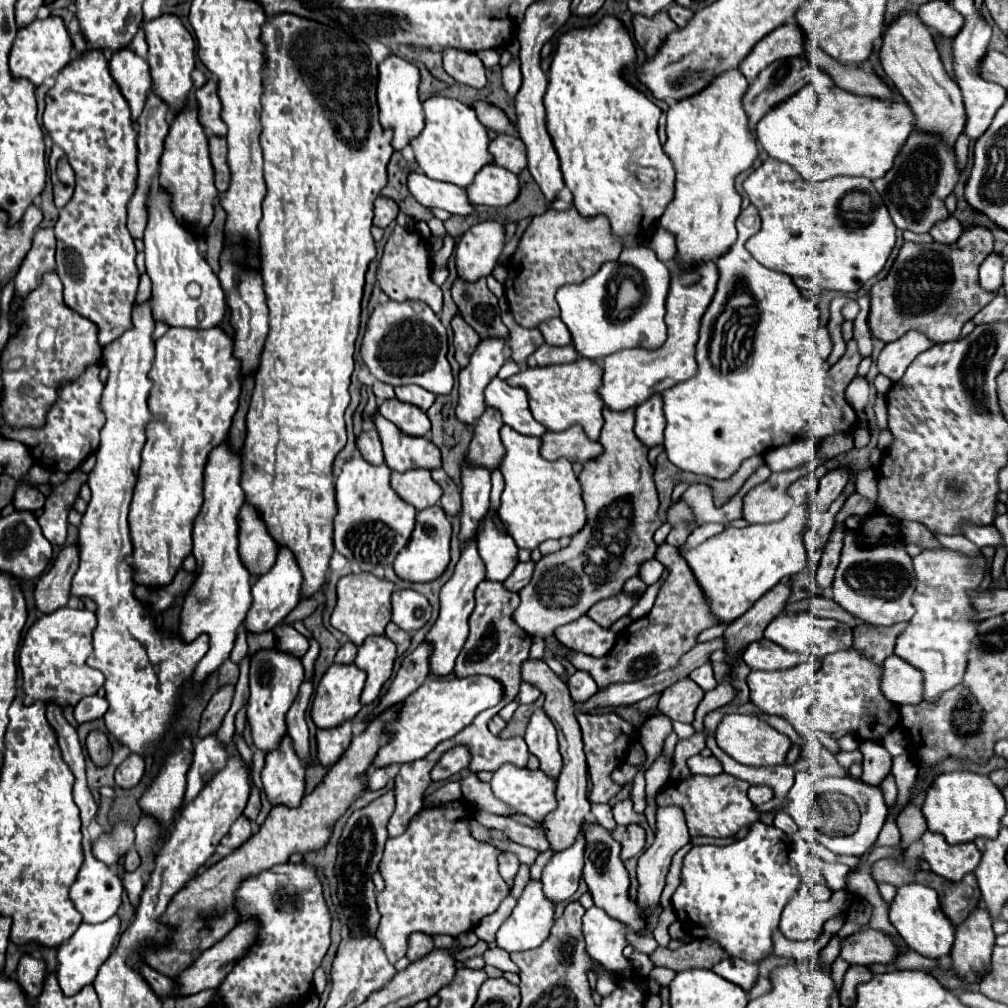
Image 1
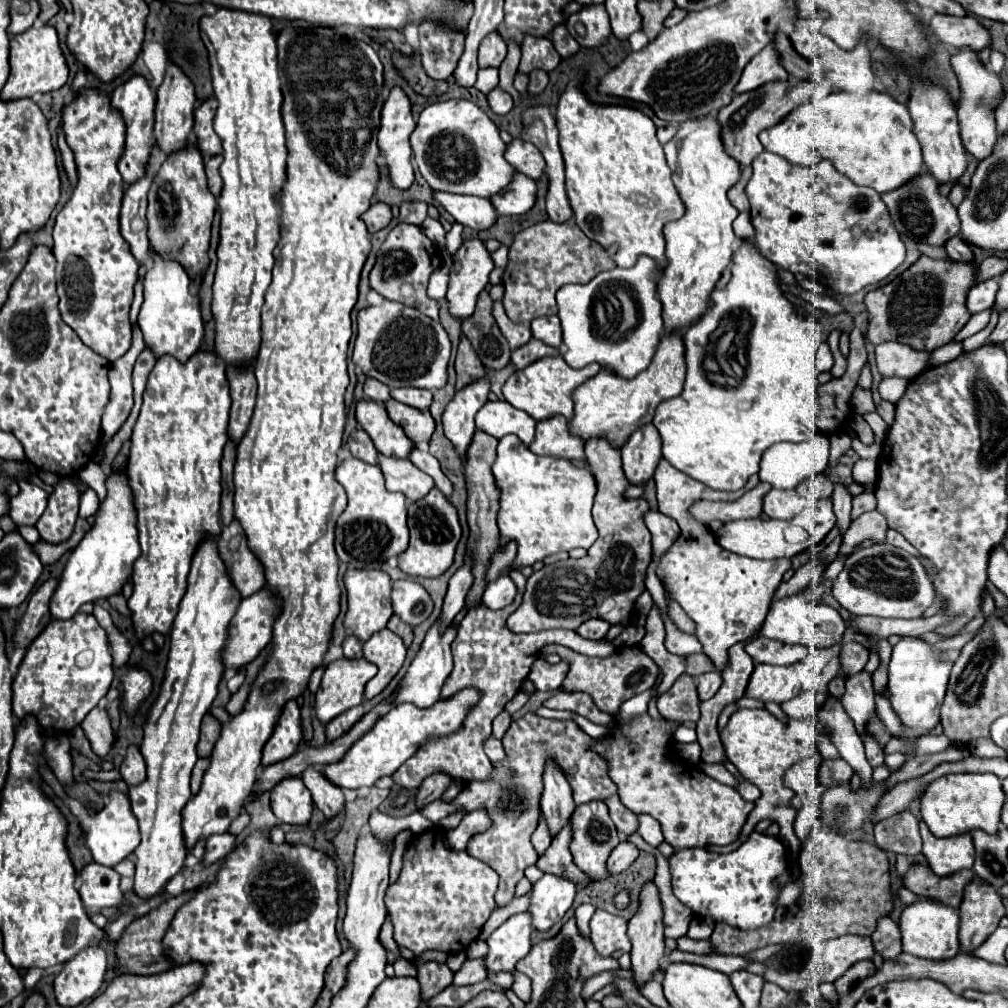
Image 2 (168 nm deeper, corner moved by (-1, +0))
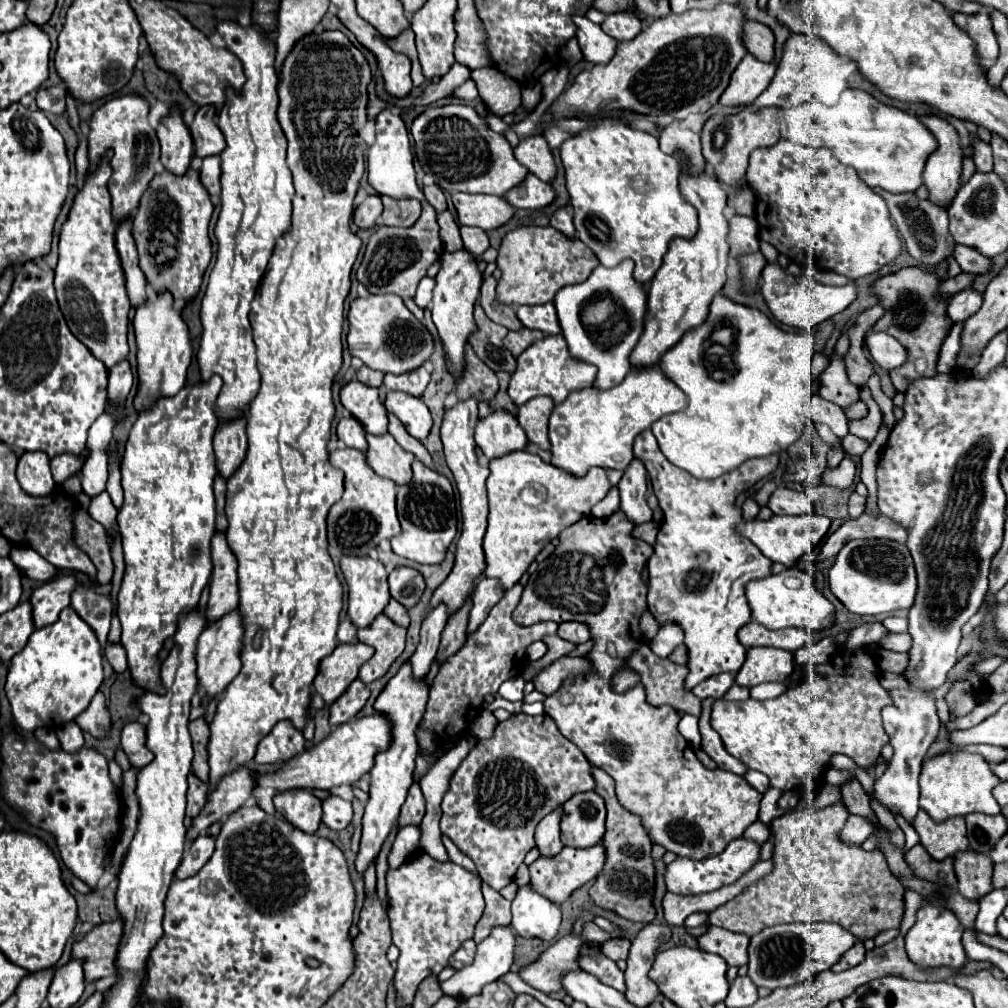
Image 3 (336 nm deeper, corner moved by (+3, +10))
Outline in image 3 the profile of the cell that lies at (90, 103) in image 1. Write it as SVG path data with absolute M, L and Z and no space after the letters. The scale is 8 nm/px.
M104 160L96 172L90 172L86 184L76 194L74 206L60 232L58 266L54 276L56 296L68 328L76 338L110 370L128 358L128 312L130 302L124 288L124 270L116 252L116 224L110 212L108 180L112 168Z

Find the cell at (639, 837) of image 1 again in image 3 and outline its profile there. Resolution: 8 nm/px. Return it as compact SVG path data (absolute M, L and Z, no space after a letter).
M592 846L592 848L564 848L560 852L560 856L554 858L538 858L532 866L530 866L530 886L540 892L542 896L546 896L548 900L552 900L554 904L562 904L574 890L578 890L580 886L584 886L586 882L594 880L598 876L598 872L604 868L604 848Z

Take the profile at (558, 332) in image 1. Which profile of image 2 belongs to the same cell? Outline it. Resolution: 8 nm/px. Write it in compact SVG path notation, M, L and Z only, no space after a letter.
M542 316L532 320L530 324L532 336L536 340L542 340L548 346L560 346L562 344L562 330L560 330L560 318L558 316Z

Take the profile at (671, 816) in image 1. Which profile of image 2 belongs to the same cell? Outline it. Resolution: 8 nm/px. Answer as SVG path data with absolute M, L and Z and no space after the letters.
M654 880L646 882L640 890L640 908L634 918L628 922L628 938L632 942L632 972L636 976L636 984L644 984L652 978L652 974L660 968L664 958L664 922L662 922L662 900Z

